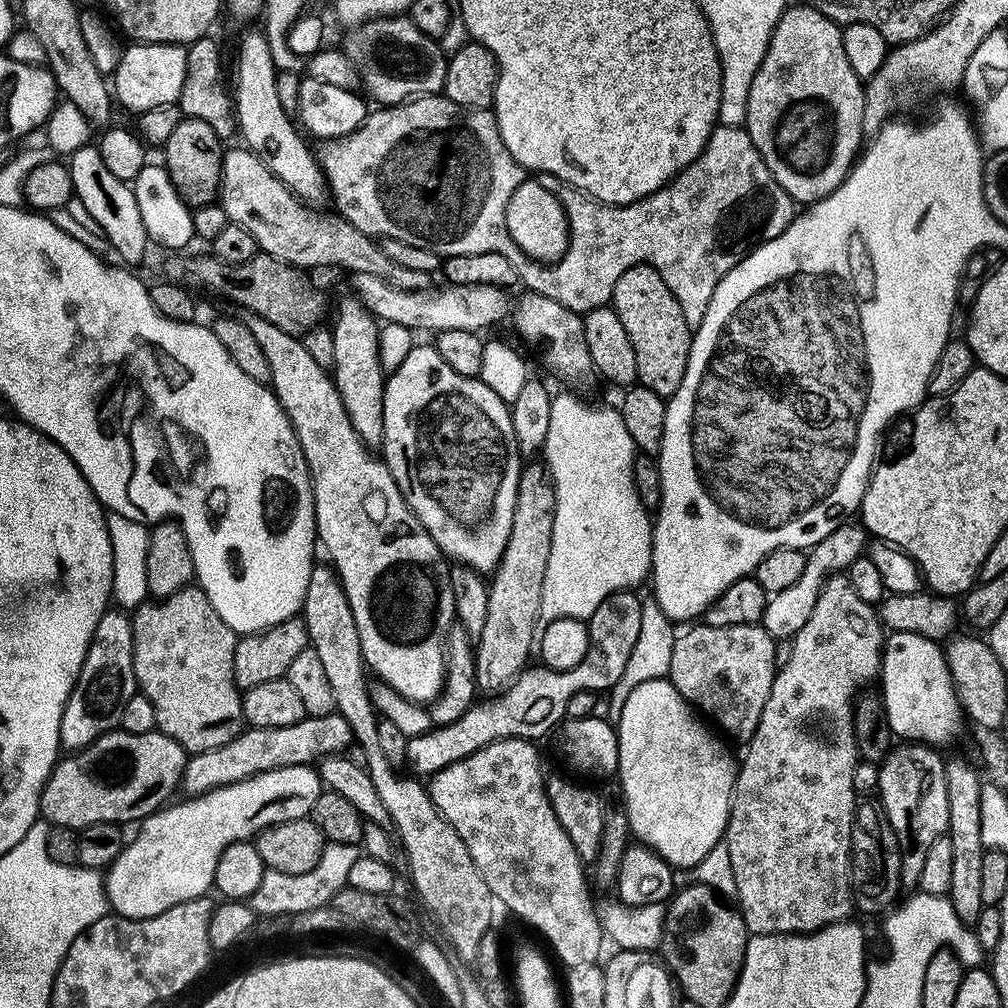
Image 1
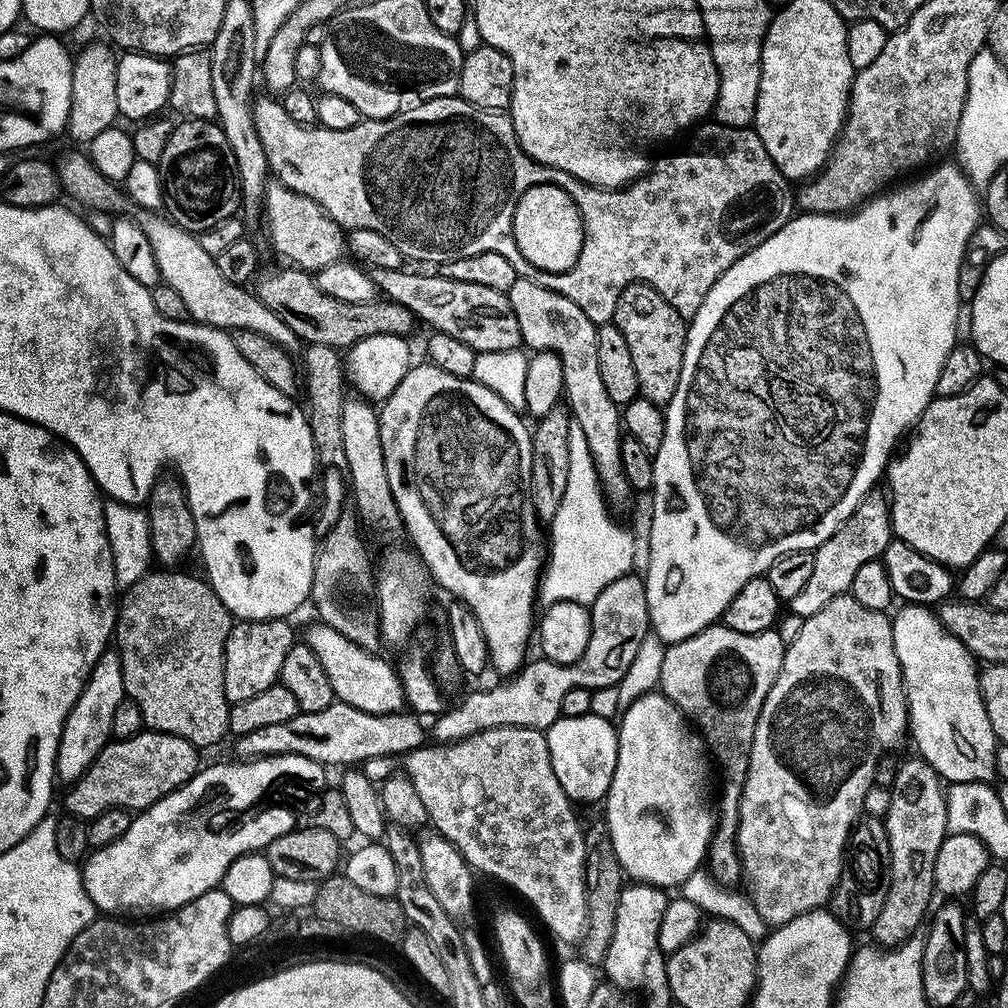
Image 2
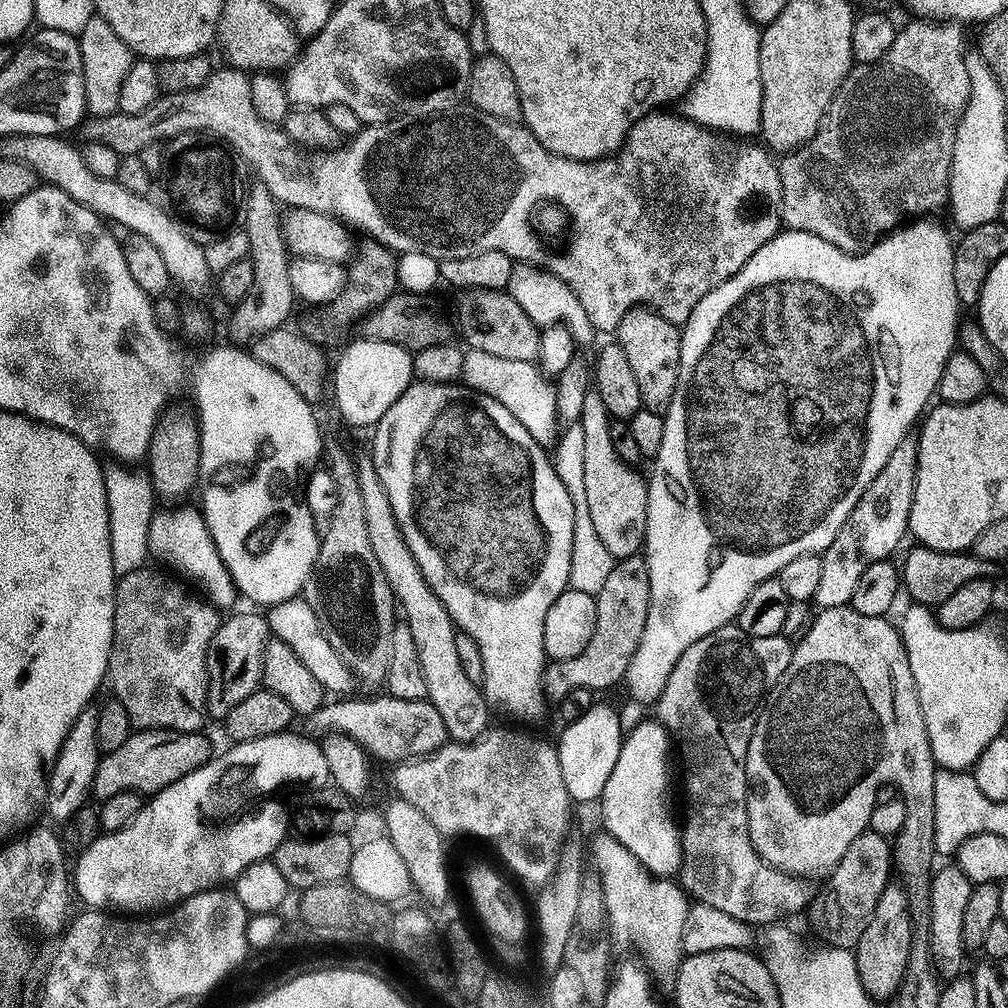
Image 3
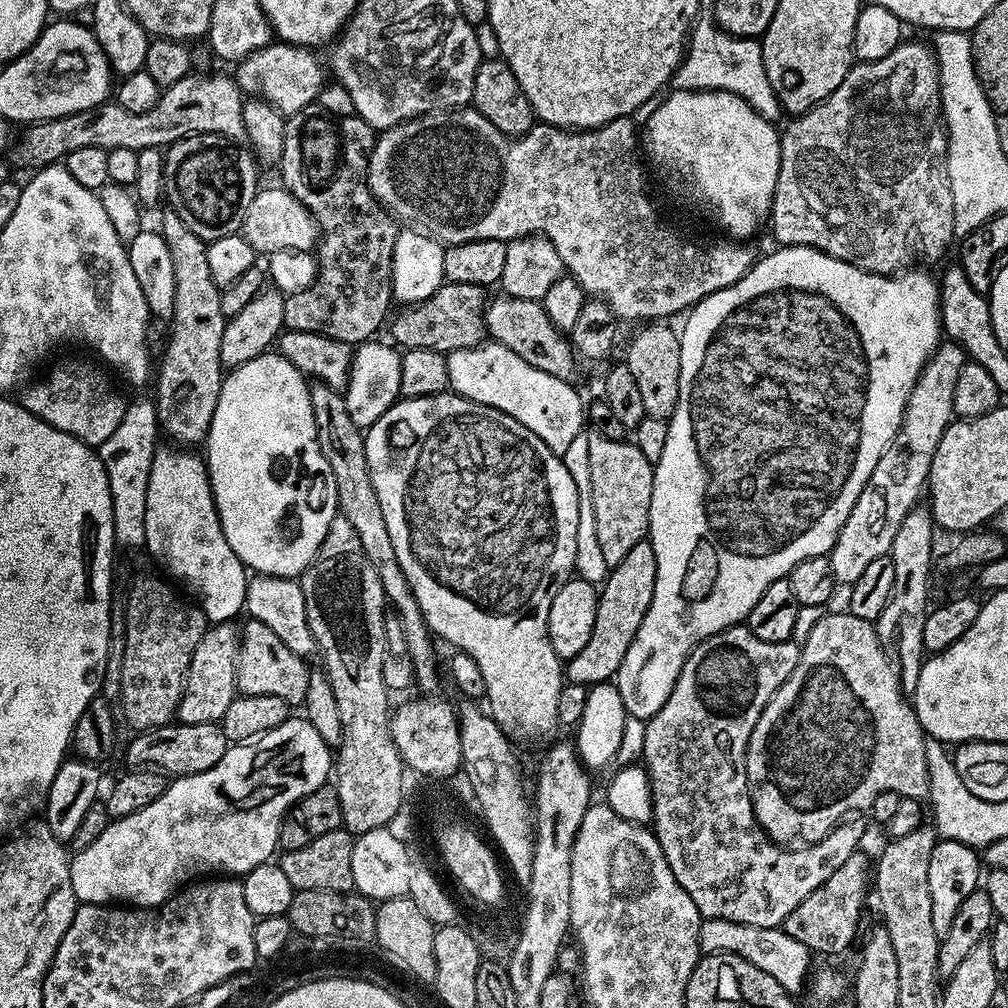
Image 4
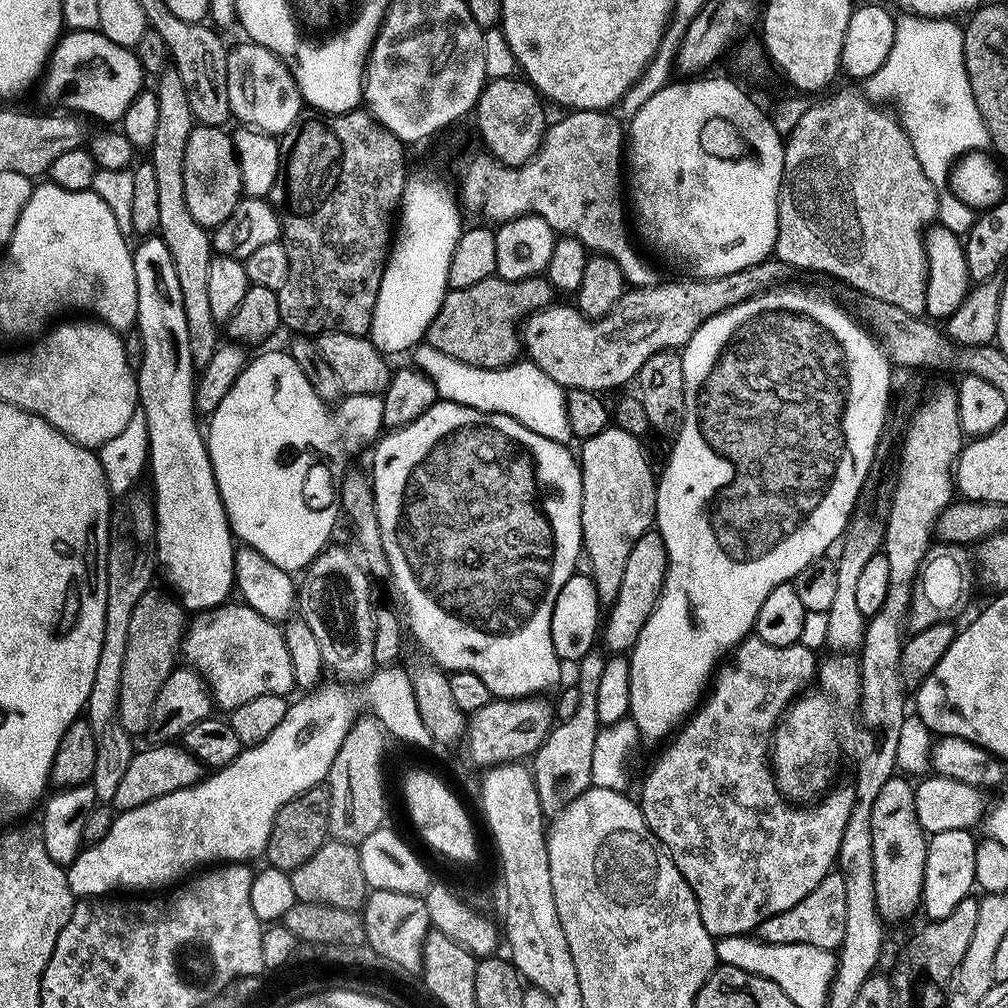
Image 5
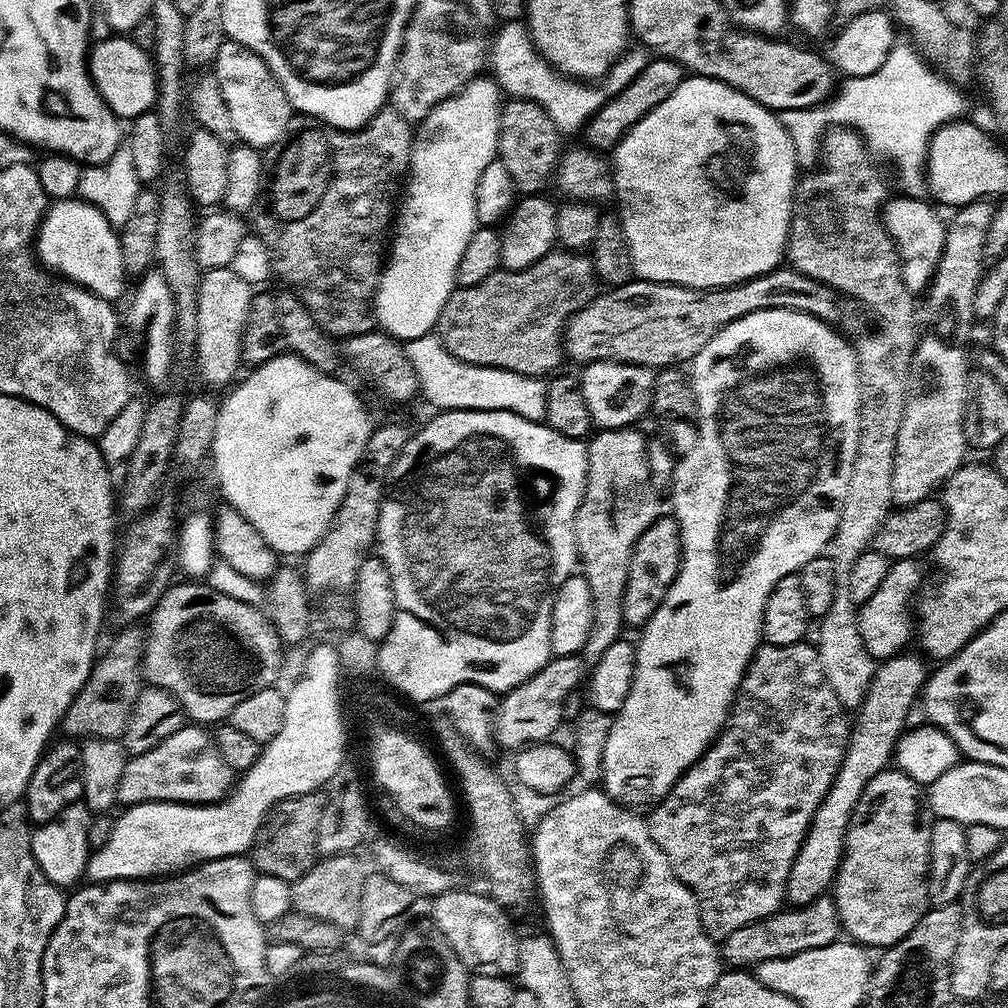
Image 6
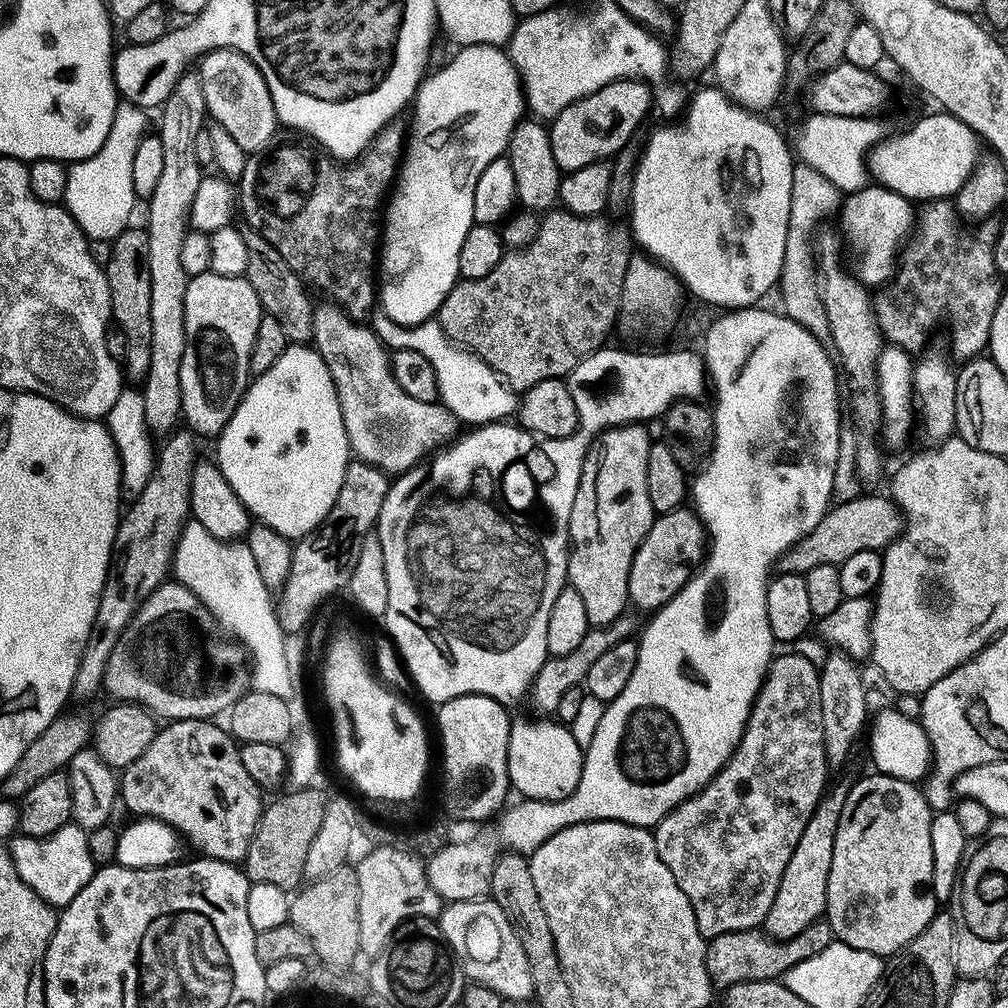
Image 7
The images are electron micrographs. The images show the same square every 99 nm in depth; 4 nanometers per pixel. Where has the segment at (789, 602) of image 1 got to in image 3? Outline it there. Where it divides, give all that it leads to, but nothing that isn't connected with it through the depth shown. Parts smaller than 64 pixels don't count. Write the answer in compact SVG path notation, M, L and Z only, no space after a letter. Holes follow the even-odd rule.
M905 438L890 454L886 466L866 486L858 498L854 510L842 522L834 542L824 549L820 556L822 575L814 597L817 609L842 608L851 605L854 589L858 587L858 578L870 566L870 562L887 560L892 551L909 535L908 519L910 506L914 502L914 482L916 481L916 460L920 457L917 441Z

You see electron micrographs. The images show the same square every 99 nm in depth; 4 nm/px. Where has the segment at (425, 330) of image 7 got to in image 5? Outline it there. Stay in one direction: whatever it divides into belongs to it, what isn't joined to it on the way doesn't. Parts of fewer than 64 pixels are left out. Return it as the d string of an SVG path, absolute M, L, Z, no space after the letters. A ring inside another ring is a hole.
M424 342L415 349L415 367L425 372L434 382L436 395L440 400L448 400L451 404L470 406L483 412L506 414L522 426L534 430L534 434L542 434L542 438L550 438L559 444L573 439L570 430L570 418L566 410L566 392L554 382L538 366L531 362L507 364L504 368L479 368L466 362L458 362L450 358L450 354L442 354L442 350L434 350Z

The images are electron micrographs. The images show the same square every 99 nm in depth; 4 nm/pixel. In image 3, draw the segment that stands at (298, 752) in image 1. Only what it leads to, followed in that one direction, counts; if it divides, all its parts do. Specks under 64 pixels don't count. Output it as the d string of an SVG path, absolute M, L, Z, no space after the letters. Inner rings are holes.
M381 694L377 700L348 700L345 704L325 703L314 715L307 717L306 724L312 732L328 734L343 732L354 742L364 746L369 757L391 762L426 756L435 751L445 739L444 723L434 706L423 700L399 700Z

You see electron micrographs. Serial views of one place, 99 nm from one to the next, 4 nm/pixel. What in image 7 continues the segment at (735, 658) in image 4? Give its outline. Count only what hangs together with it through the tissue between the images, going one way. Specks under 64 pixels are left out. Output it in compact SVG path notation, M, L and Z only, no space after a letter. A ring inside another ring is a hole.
M796 652L777 655L752 703L744 733L732 757L704 789L666 813L652 832L658 858L666 862L666 870L674 874L674 882L678 882L682 894L686 894L703 936L711 938L747 928L756 930L763 925L774 894L778 894L778 882L782 882L786 862L790 862L790 854L794 854L794 846L798 846L806 822L810 822L826 791L828 771L830 765L822 730L820 668Z

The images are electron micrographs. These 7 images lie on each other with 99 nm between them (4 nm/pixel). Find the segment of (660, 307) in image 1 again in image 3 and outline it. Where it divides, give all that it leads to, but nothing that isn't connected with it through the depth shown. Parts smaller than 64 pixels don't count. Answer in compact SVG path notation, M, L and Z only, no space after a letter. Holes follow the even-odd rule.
M643 306L629 310L614 333L622 350L626 350L626 358L637 378L638 390L642 394L642 408L654 410L654 414L659 416L664 416L670 410L670 402L674 402L682 358L681 335L681 329L662 318L660 312Z

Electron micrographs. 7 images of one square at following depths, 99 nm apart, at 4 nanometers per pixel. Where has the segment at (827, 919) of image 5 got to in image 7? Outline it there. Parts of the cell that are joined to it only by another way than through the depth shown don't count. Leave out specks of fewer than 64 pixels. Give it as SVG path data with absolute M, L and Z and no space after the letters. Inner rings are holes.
M821 918L815 924L806 926L802 934L794 934L789 940L776 940L763 930L738 930L730 934L713 936L707 941L706 970L710 974L713 985L723 990L738 982L758 982L759 980L780 980L798 962L806 962L814 958L814 954L822 954L826 946L834 943L832 928L827 919Z

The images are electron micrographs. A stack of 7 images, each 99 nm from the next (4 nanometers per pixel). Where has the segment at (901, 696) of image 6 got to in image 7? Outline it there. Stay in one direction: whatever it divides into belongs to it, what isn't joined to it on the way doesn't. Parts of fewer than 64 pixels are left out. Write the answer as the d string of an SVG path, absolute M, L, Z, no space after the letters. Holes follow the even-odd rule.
M834 784L820 797L810 822L806 822L806 830L802 830L802 838L798 838L798 846L794 846L794 854L790 854L790 862L786 862L782 882L778 882L778 894L774 894L774 902L764 919L763 931L776 940L789 940L794 934L802 934L806 926L815 924L825 915L826 882L830 878L830 858L834 858L834 834L838 834L838 818L848 797L845 785Z

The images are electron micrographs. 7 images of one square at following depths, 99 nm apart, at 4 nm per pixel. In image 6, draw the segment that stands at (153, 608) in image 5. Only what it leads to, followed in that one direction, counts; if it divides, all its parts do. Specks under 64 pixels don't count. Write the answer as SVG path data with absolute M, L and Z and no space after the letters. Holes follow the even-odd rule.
M124 626L120 633L112 640L112 645L108 648L108 653L101 655L92 665L92 672L86 678L79 694L70 702L70 706L65 710L64 716L60 719L58 728L65 737L68 738L91 738L101 736L107 740L114 740L123 737L126 730L126 722L130 718L130 710L138 698L142 687L142 661L144 658L144 638L145 633L140 632L139 627Z

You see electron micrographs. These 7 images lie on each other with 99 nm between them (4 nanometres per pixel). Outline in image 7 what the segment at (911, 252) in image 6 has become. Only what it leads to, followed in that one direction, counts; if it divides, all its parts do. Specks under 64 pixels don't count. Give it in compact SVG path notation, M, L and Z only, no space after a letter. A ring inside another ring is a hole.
M861 186L843 201L838 212L841 224L839 227L843 235L847 239L849 236L853 246L860 251L860 272L858 271L860 283L865 286L873 286L872 284L884 286L893 279L902 245L914 227L914 208L912 212L914 204L912 200L899 196L888 188L868 187Z

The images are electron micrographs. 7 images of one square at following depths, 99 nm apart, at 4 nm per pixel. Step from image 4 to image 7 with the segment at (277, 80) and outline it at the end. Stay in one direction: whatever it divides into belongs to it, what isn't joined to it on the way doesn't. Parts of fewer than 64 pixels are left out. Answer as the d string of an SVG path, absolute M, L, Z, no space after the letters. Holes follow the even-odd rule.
M215 48L198 60L198 75L202 82L202 98L206 98L207 115L226 128L227 133L247 154L259 154L273 143L278 129L274 98L262 78L262 70L233 48Z

